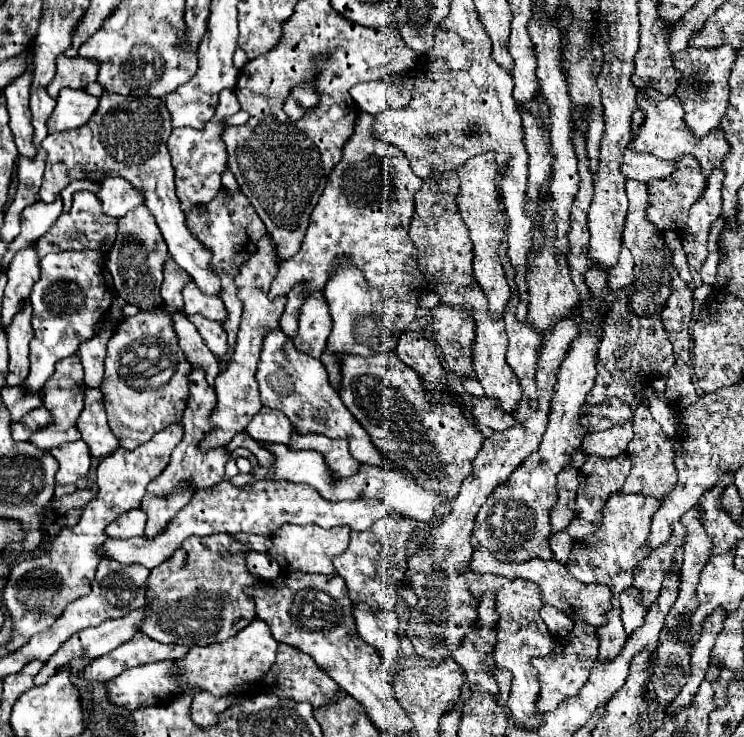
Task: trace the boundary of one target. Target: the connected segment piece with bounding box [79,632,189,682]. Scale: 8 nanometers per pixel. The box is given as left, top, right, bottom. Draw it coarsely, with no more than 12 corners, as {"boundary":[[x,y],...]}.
{"boundary":[[137,632],[93,660],[81,676],[109,682],[127,668],[179,660],[187,646]]}

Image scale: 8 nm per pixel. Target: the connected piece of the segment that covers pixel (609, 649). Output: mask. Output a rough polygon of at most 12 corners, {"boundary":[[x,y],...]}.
{"boundary":[[619,608],[597,628],[601,660],[611,660],[627,640]]}

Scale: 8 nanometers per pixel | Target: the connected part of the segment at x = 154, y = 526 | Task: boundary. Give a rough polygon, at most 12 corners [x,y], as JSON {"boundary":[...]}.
{"boundary":[[191,492],[171,498],[143,498],[145,536],[157,536],[191,500]]}

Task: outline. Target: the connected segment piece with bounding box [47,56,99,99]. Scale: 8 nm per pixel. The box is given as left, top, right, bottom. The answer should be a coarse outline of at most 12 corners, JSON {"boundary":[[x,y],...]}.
{"boundary":[[57,58],[47,85],[51,98],[62,88],[85,88],[97,80],[95,62]]}

